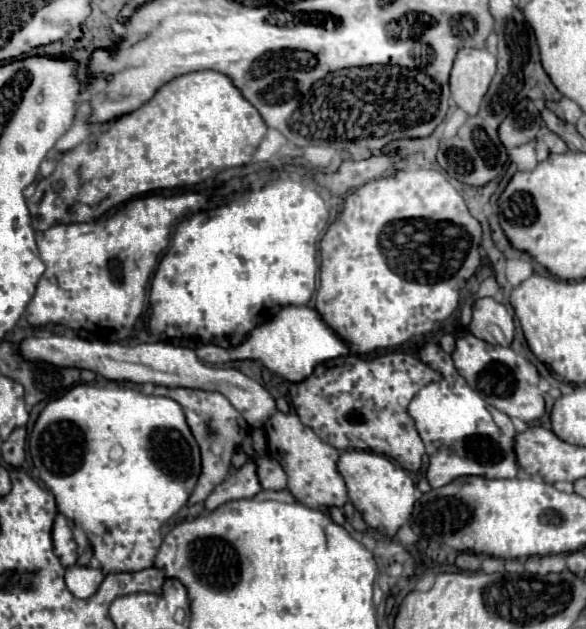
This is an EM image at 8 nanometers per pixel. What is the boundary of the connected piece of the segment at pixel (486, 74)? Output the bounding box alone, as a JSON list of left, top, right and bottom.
[451,49,495,115]

